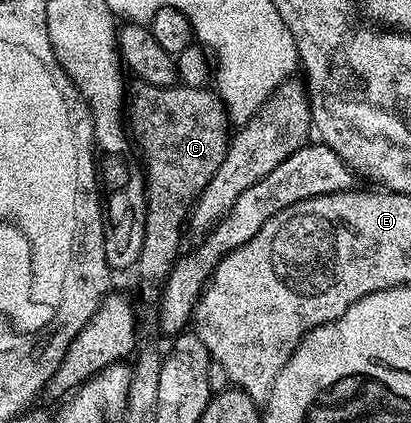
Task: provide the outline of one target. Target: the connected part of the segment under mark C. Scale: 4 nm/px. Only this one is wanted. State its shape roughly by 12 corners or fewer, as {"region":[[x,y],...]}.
{"region":[[209,87],[128,88],[146,221],[161,289],[232,124]]}

